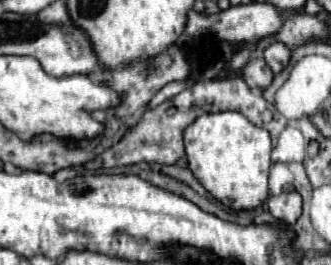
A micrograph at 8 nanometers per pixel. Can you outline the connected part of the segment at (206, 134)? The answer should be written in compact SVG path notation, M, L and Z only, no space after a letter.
M223 111L223 113L205 113L197 117L183 133L185 137L185 153L189 161L189 169L193 171L195 179L223 205L231 209L255 209L265 203L269 197L269 167L271 167L271 137L265 129L253 125L247 117L243 117L237 111Z

